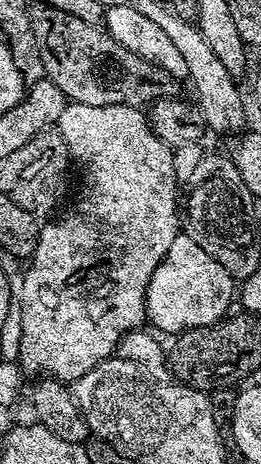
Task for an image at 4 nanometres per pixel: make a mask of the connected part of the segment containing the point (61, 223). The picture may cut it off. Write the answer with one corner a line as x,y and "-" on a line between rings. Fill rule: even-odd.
68,101
67,107
59,117
57,132
65,140
72,159
78,165
80,162
87,171
83,174
83,187
79,190
79,199
67,211
64,209
55,216
60,218
52,217
47,220
52,222
44,221
40,225
37,248
31,253
22,271
23,283
17,292
17,305
21,308
21,348
17,365
27,376
39,374
38,376
52,376
60,380
74,380
85,376
85,372
89,372
97,362
104,362
106,358
112,357
120,340
128,332
140,329
147,322
147,285
157,264
161,264
169,244
173,244
173,240
181,232
181,186
175,177
172,147
163,143
151,130
148,115
138,106
94,106

